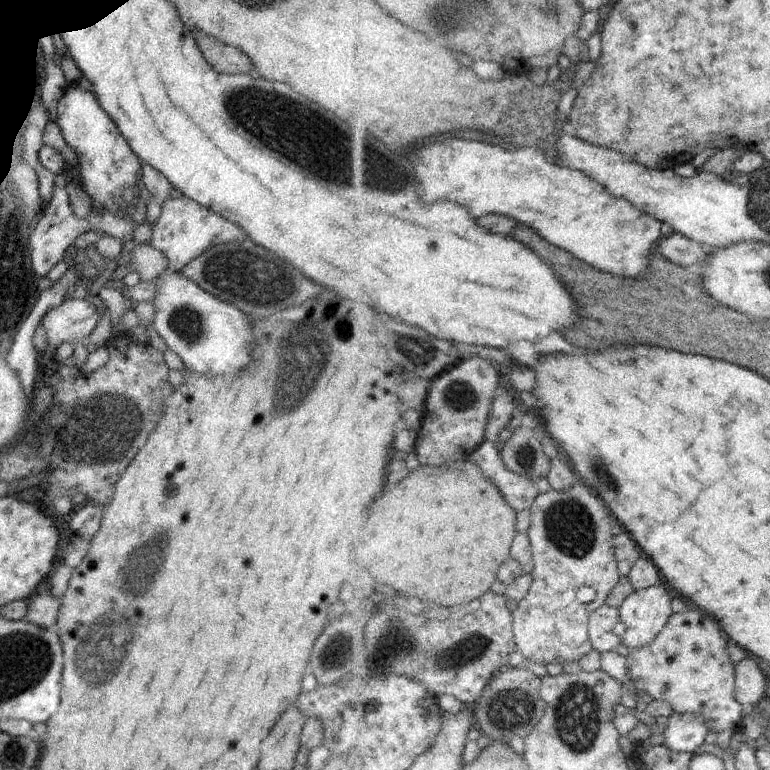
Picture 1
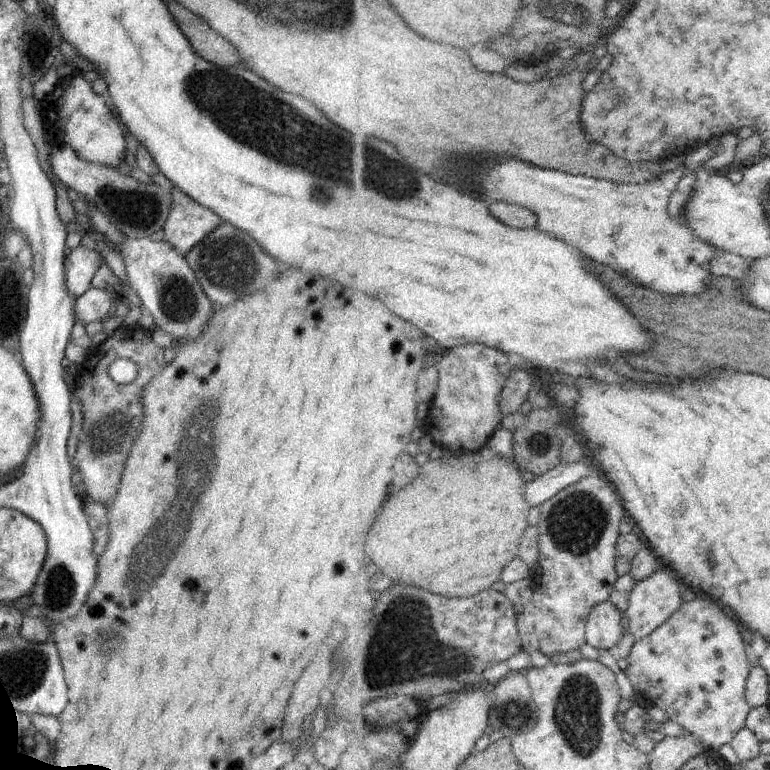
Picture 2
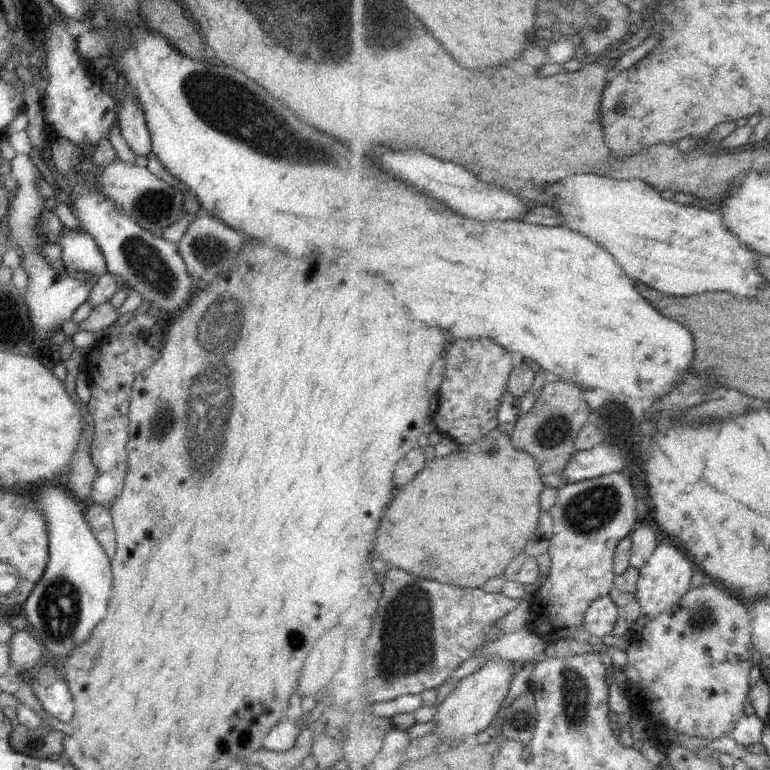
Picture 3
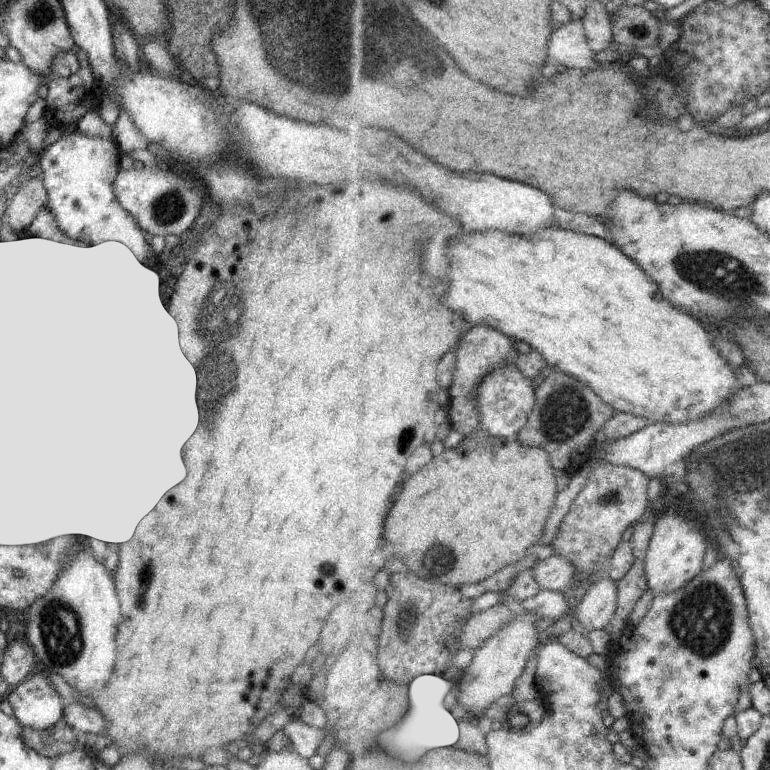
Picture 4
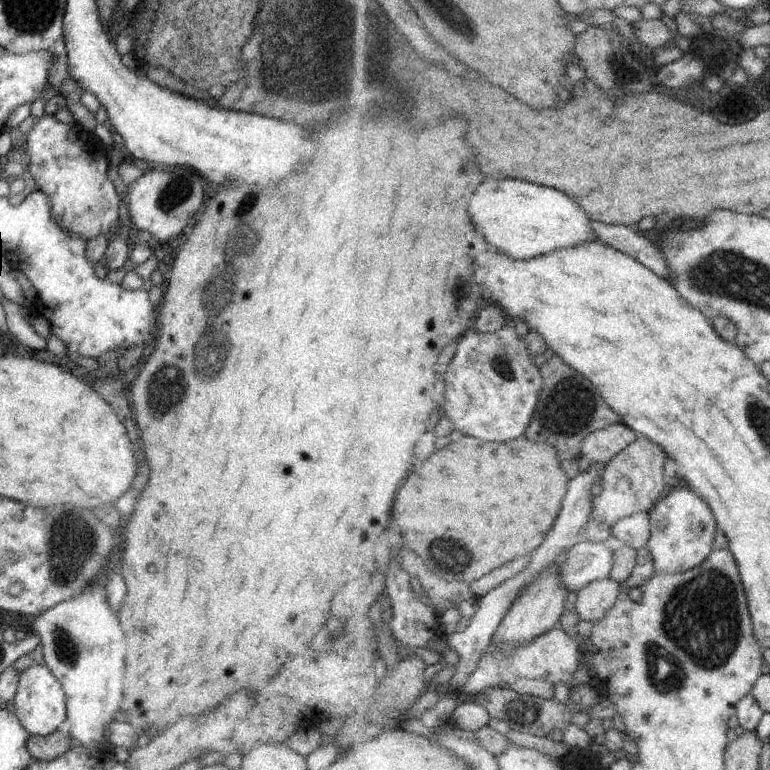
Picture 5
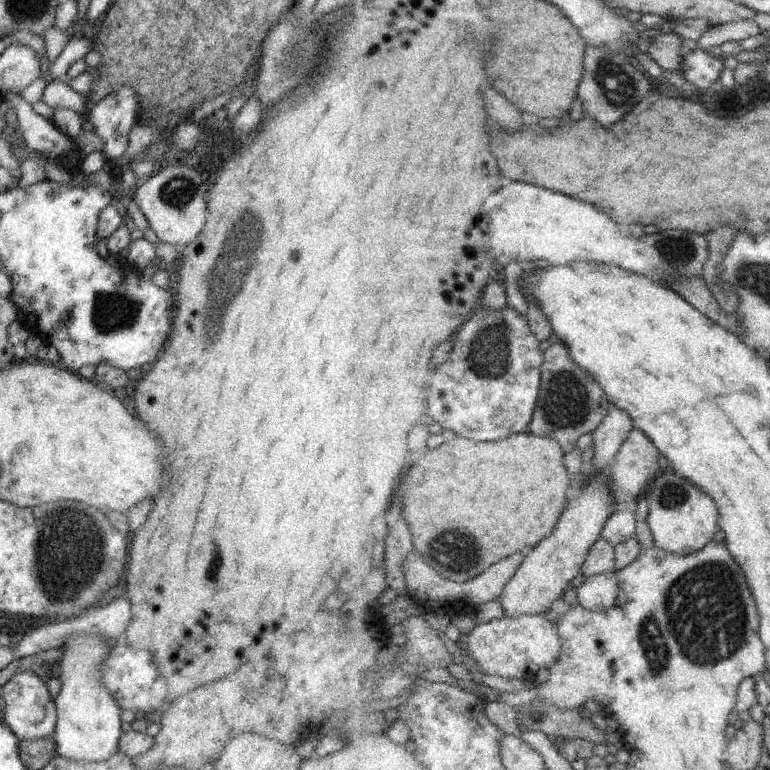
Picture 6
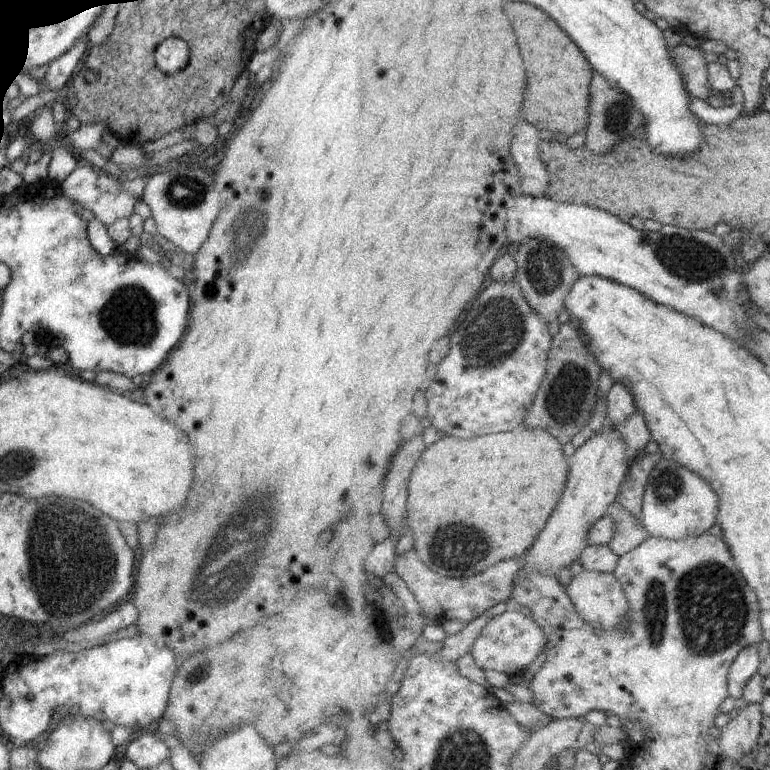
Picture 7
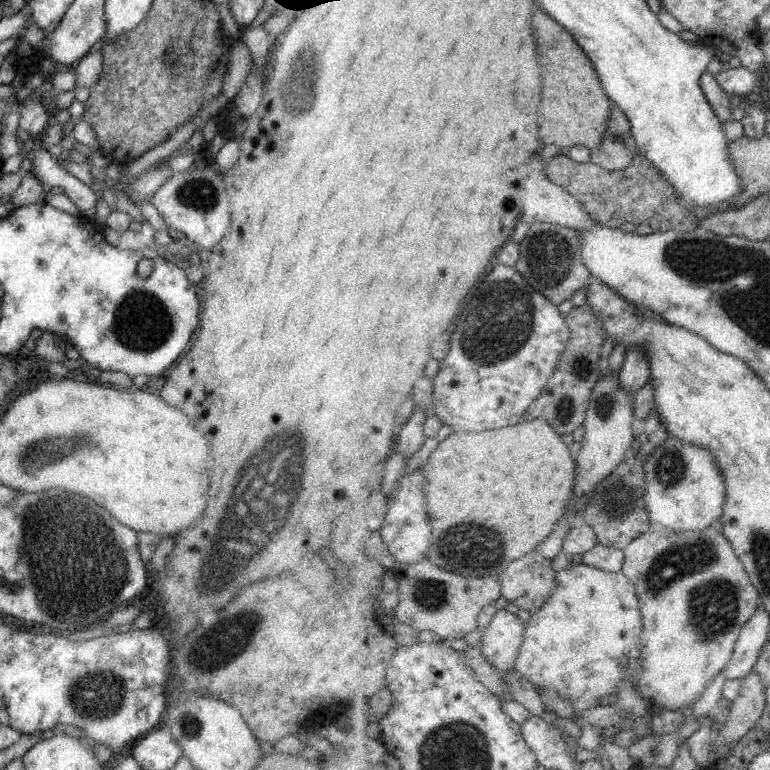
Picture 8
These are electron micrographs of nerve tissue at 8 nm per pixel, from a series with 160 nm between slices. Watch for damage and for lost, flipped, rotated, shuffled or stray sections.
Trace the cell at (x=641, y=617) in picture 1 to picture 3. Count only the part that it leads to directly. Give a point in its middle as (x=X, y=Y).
(x=669, y=576)

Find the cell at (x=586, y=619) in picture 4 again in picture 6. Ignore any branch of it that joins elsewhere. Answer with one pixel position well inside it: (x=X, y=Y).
(x=598, y=594)

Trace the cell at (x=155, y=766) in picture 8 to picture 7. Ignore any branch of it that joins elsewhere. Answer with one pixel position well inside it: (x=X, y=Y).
(x=145, y=751)

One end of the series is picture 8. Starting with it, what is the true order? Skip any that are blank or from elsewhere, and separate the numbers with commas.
8, 7, 6, 5, 4, 3, 2, 1

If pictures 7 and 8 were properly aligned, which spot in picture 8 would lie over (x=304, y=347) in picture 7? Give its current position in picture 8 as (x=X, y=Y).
(x=304, y=347)

